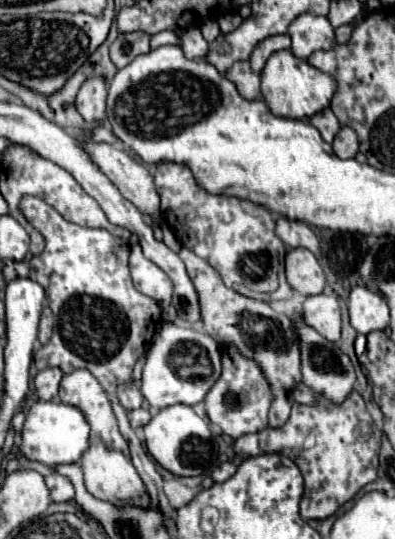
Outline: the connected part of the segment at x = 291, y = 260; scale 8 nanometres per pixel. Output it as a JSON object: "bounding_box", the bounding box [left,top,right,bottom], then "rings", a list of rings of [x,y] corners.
{"bounding_box":[285,249,325,297],"rings":[[[289,249],[285,255],[285,273],[287,283],[305,297],[319,295],[325,287],[325,273],[309,249]]]}

